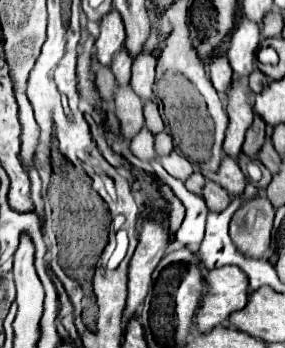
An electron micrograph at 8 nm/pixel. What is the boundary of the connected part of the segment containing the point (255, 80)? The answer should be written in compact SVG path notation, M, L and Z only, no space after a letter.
M255 70L251 76L249 76L249 88L259 94L265 86L269 86L269 78L261 72L261 70Z

